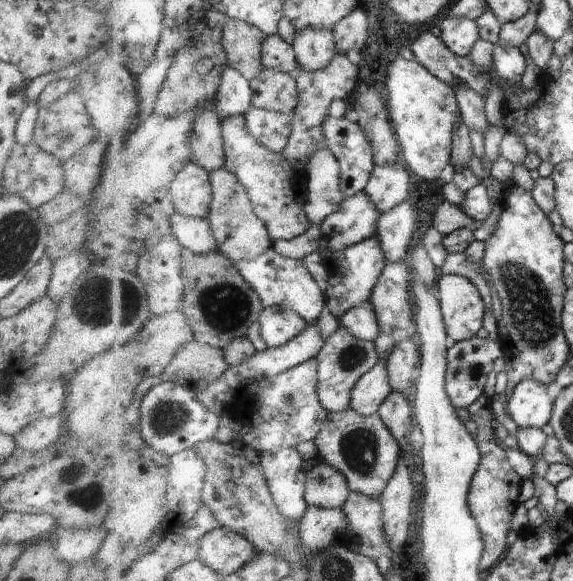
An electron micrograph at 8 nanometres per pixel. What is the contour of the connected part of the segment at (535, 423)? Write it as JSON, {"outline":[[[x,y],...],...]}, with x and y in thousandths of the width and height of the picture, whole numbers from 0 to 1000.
{"outline":[[[916,654],[901,668],[901,673],[881,685],[885,713],[901,726],[906,737],[935,737],[948,740],[951,731],[963,730],[969,707],[969,688],[958,680],[955,664],[932,654]]]}

